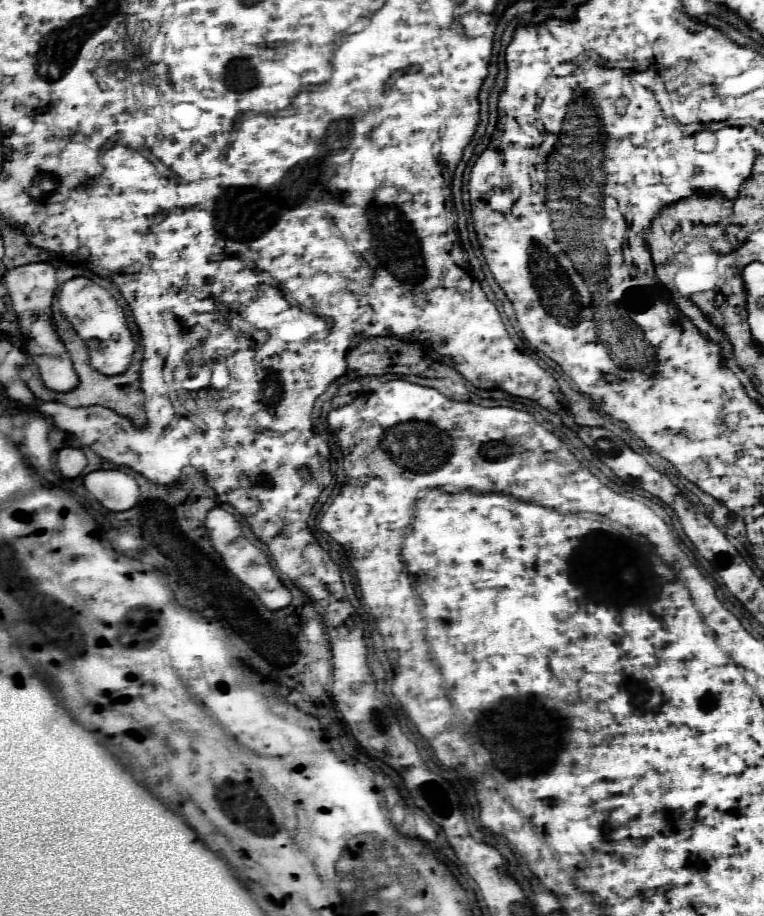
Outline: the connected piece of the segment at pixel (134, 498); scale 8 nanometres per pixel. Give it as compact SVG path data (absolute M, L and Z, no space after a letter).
M120 470L90 472L84 476L84 486L104 508L112 512L130 510L140 498L136 480Z

